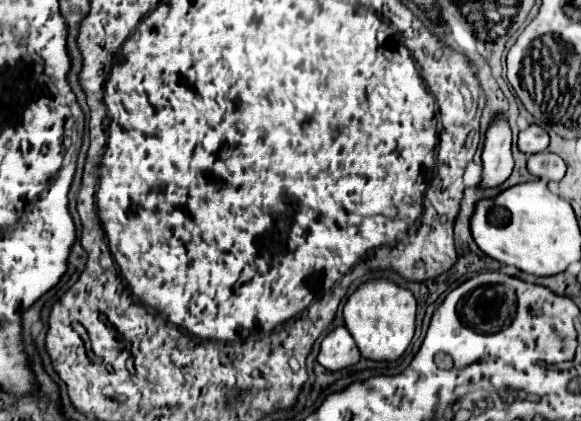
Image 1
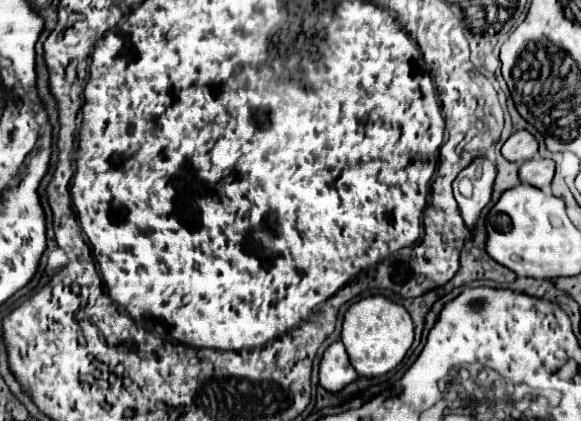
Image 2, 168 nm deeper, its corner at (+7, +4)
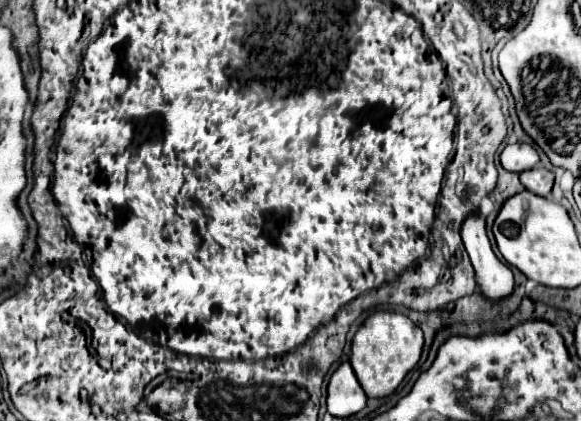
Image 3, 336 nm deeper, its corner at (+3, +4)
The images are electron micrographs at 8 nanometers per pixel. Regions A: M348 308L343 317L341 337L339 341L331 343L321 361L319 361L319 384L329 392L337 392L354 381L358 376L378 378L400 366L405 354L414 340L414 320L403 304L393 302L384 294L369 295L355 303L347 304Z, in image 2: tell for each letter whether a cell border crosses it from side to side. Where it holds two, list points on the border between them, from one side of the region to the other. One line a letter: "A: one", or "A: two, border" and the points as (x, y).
A: two, border (341, 340), (348, 354), (348, 359), (358, 375)

